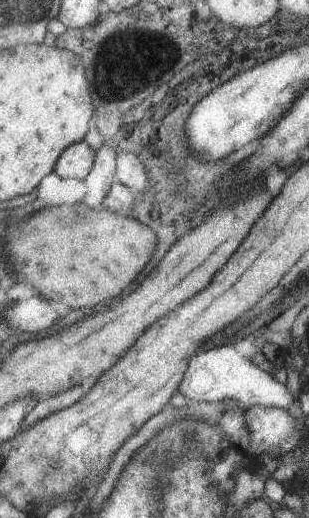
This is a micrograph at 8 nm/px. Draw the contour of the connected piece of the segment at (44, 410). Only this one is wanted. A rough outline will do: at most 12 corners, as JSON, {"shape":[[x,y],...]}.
{"shape":[[82,387],[40,399],[23,422],[24,429],[61,412],[86,395]]}

